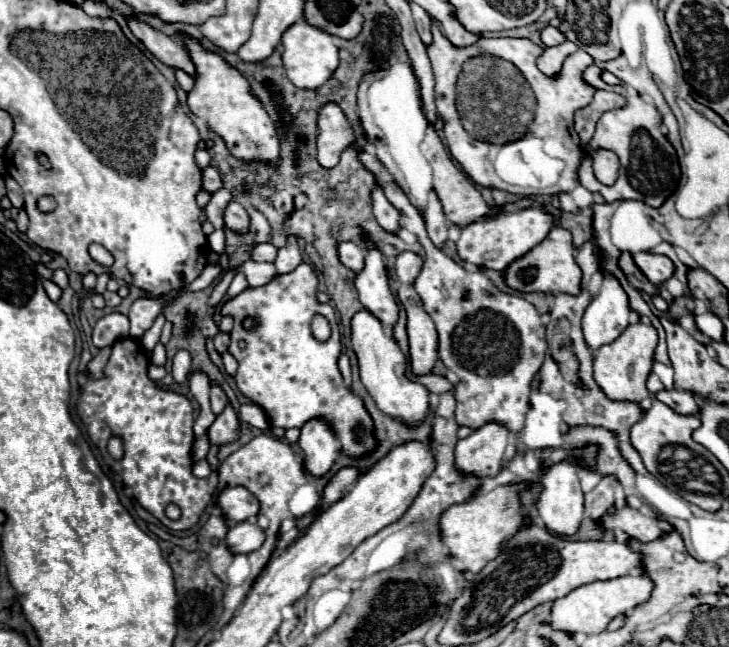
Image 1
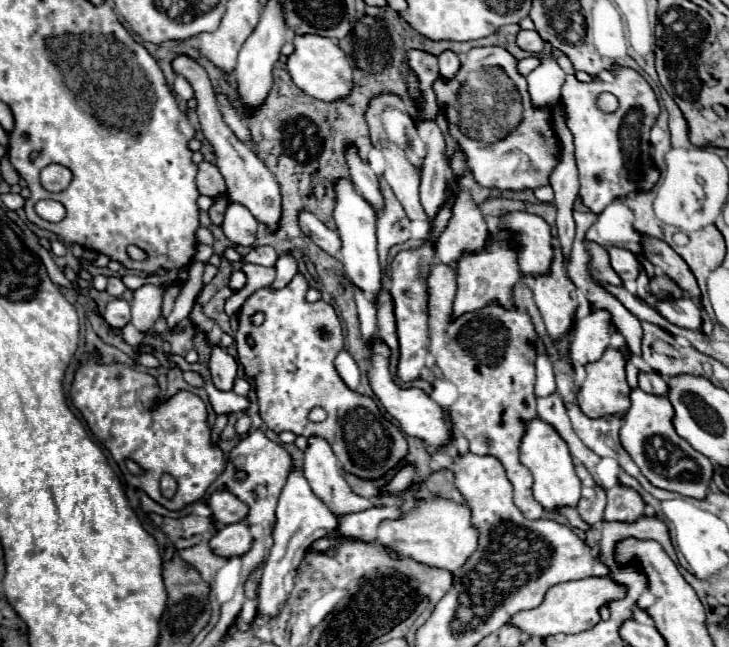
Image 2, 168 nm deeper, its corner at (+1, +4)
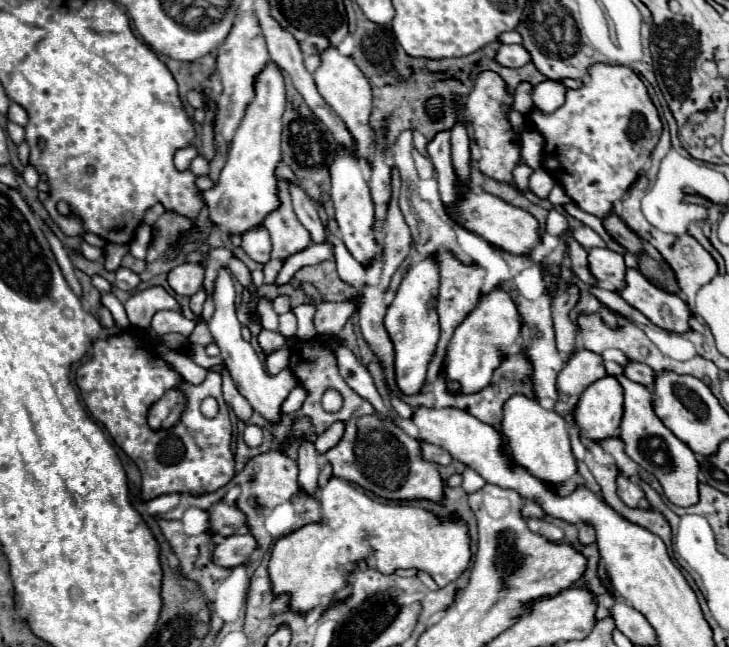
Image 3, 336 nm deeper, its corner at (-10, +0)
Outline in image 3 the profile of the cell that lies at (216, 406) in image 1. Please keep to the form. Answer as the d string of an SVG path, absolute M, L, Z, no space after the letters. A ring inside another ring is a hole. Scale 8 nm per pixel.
M220 268L218 270L218 276L214 280L214 290L212 290L212 300L214 300L214 306L216 306L216 312L212 316L212 320L208 322L208 330L214 338L214 342L220 346L220 352L222 352L222 358L224 358L224 364L228 366L230 370L230 376L236 384L236 388L240 390L240 394L250 402L250 406L260 412L270 424L278 424L280 422L280 416L282 416L282 402L286 400L286 396L290 394L290 390L298 384L296 376L292 374L292 370L282 370L278 376L270 376L264 368L264 364L260 362L258 354L254 352L254 348L250 346L250 342L246 342L240 334L240 322L236 318L236 306L234 306L234 300L236 300L236 292L234 292L234 284L232 284L232 276L226 268Z

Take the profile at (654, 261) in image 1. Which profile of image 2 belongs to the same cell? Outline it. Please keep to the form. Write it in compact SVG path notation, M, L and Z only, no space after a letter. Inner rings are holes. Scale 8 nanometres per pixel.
M615 246L609 248L609 254L611 254L611 266L623 278L625 288L631 290L631 286L635 286L635 280L643 270L643 264L639 262L637 254L633 254L625 248L615 248Z

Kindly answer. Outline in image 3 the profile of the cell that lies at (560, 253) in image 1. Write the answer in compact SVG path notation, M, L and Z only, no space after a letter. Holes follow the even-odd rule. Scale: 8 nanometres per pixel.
M440 132L430 142L428 144L428 154L430 154L430 160L436 168L436 172L438 172L436 182L438 182L440 200L442 200L442 204L444 204L444 208L450 214L452 220L456 220L466 230L472 230L474 234L482 236L484 240L488 240L496 248L504 248L512 254L530 254L530 250L540 242L538 222L532 214L500 200L494 194L476 192L472 186L466 186L466 190L460 194L460 190L458 190L460 180L458 180L458 174L452 166L452 156L450 156L450 132Z

